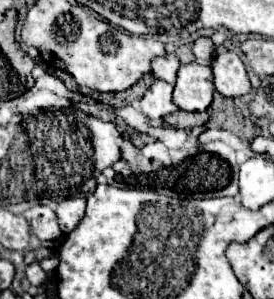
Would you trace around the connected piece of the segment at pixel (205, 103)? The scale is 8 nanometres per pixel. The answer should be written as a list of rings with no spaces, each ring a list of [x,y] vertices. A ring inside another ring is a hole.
[[[191,62],[179,68],[173,102],[179,110],[201,112],[207,110],[213,98],[213,70],[207,64]]]

